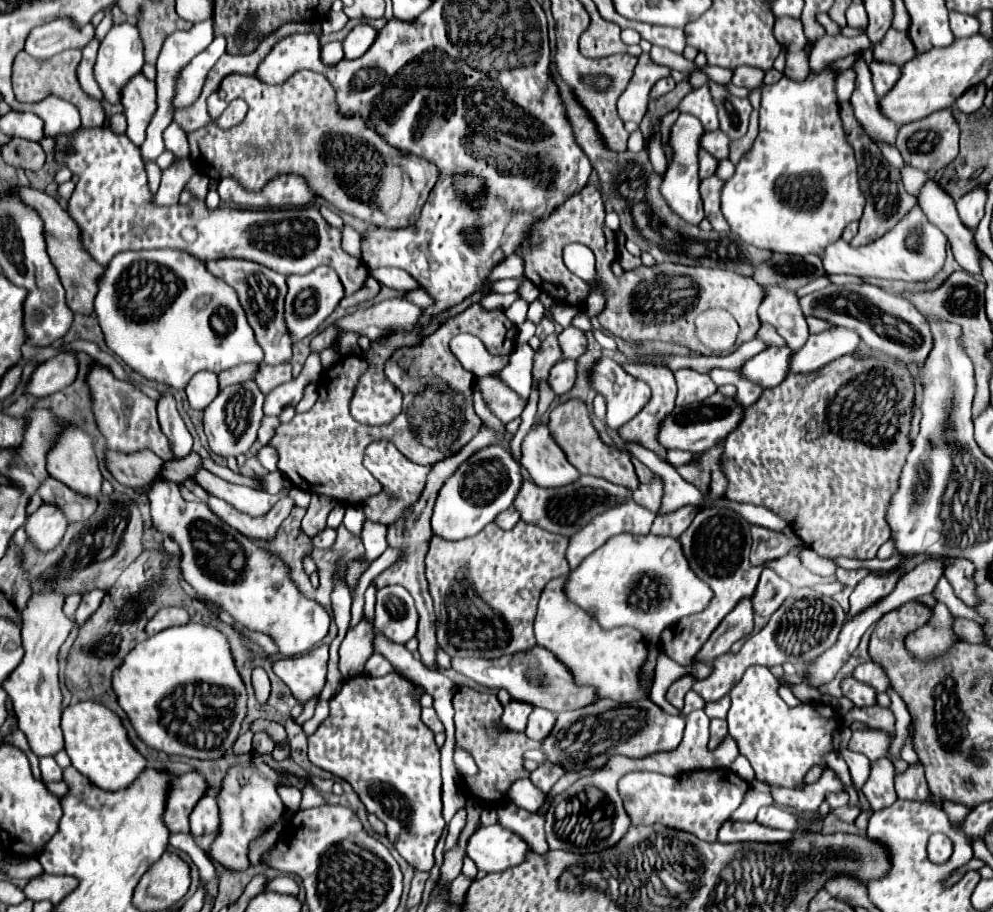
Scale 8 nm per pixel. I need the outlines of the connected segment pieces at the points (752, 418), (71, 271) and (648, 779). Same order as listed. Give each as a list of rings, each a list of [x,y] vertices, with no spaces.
[[[844,355],[822,369],[809,374],[789,374],[782,385],[774,389],[766,389],[764,395],[746,409],[746,417],[740,423],[736,431],[730,433],[730,437],[724,443],[726,455],[722,457],[722,471],[728,477],[728,489],[726,497],[736,503],[752,503],[752,505],[764,505],[770,511],[778,513],[782,519],[786,519],[792,527],[792,531],[816,553],[822,557],[852,557],[852,559],[874,559],[876,551],[890,539],[890,527],[884,519],[888,499],[898,487],[898,477],[902,471],[902,465],[906,463],[906,455],[910,453],[910,417],[914,411],[916,401],[916,383],[912,373],[906,369],[906,365],[896,363],[888,357],[854,357]]]
[[[18,189],[20,197],[24,199],[26,205],[34,207],[38,213],[42,213],[42,221],[44,221],[44,231],[46,231],[46,243],[48,243],[48,255],[54,263],[54,267],[58,269],[60,281],[66,289],[66,305],[74,311],[74,313],[82,313],[82,315],[92,315],[94,313],[94,297],[98,293],[98,277],[102,277],[104,267],[98,265],[98,261],[94,261],[84,245],[82,245],[82,235],[78,229],[78,223],[68,215],[66,209],[60,207],[60,203],[46,195],[44,191],[36,191],[36,189]]]
[[[700,769],[676,777],[666,777],[652,771],[626,773],[620,783],[620,797],[634,825],[666,825],[686,831],[702,841],[714,843],[718,827],[738,809],[750,791],[750,783],[738,777],[732,769]]]

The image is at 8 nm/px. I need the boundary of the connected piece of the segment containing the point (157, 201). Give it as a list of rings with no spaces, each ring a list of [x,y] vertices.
[[[182,159],[178,163],[170,165],[162,173],[162,185],[160,185],[158,193],[153,197],[154,205],[176,205],[184,185],[188,183],[188,179],[194,173],[196,173],[196,169],[194,169],[190,159]]]

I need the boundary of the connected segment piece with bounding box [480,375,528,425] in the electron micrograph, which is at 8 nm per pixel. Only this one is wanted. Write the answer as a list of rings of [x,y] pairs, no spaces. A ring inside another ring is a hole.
[[[488,375],[480,379],[480,387],[482,387],[482,395],[484,401],[488,405],[488,409],[506,425],[512,419],[520,417],[524,407],[526,407],[526,399],[518,397],[516,391],[512,391],[510,387],[506,387],[500,379],[496,379],[496,375]]]

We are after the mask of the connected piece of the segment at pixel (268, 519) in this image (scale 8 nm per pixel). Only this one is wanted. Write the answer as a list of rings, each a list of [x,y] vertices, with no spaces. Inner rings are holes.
[[[210,497],[208,507],[222,519],[226,521],[230,527],[238,529],[242,535],[256,539],[256,541],[272,541],[276,537],[278,527],[282,525],[282,521],[290,515],[294,503],[290,497],[280,499],[266,515],[262,517],[250,517],[246,513],[236,511],[232,505],[228,505],[226,501],[220,501],[216,497]]]

